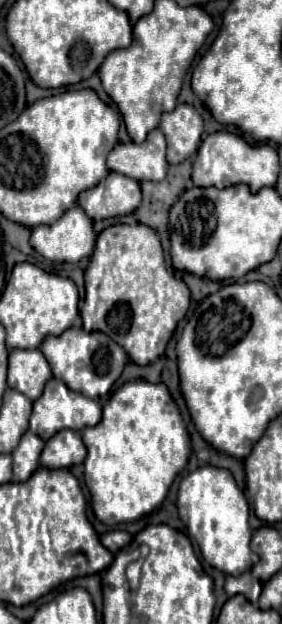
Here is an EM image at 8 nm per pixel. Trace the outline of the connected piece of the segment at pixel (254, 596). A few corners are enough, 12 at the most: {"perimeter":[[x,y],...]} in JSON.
{"perimeter":[[250,573],[226,577],[230,597],[258,601],[262,583]]}

